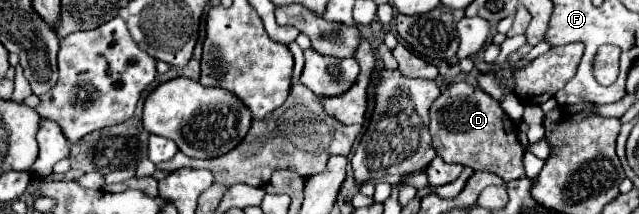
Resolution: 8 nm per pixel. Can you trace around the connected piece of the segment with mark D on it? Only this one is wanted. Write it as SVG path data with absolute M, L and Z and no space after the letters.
M453 83L451 87L447 87L429 109L429 131L433 137L433 147L445 163L459 163L475 171L489 171L499 175L503 181L523 177L523 149L517 141L519 131L499 107L499 103L493 101L493 97L489 97L487 93L483 93L479 87L473 87L469 83Z

